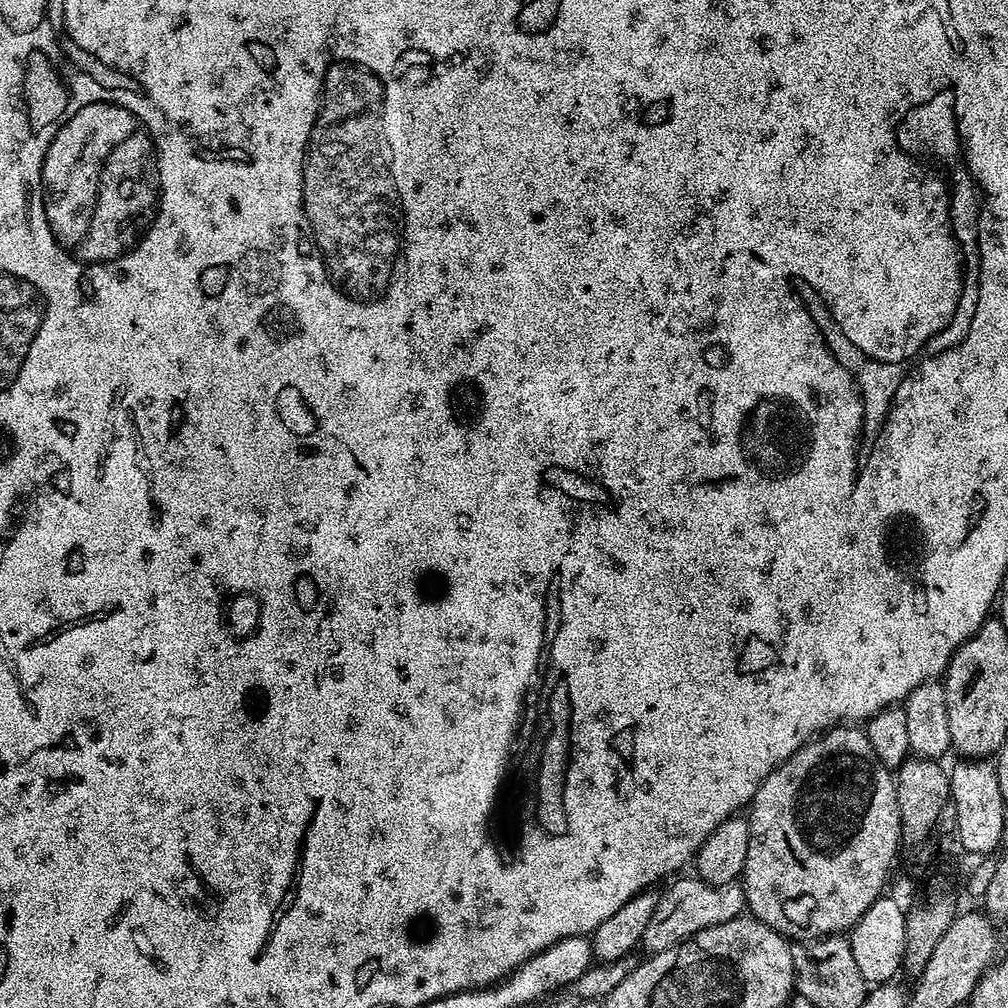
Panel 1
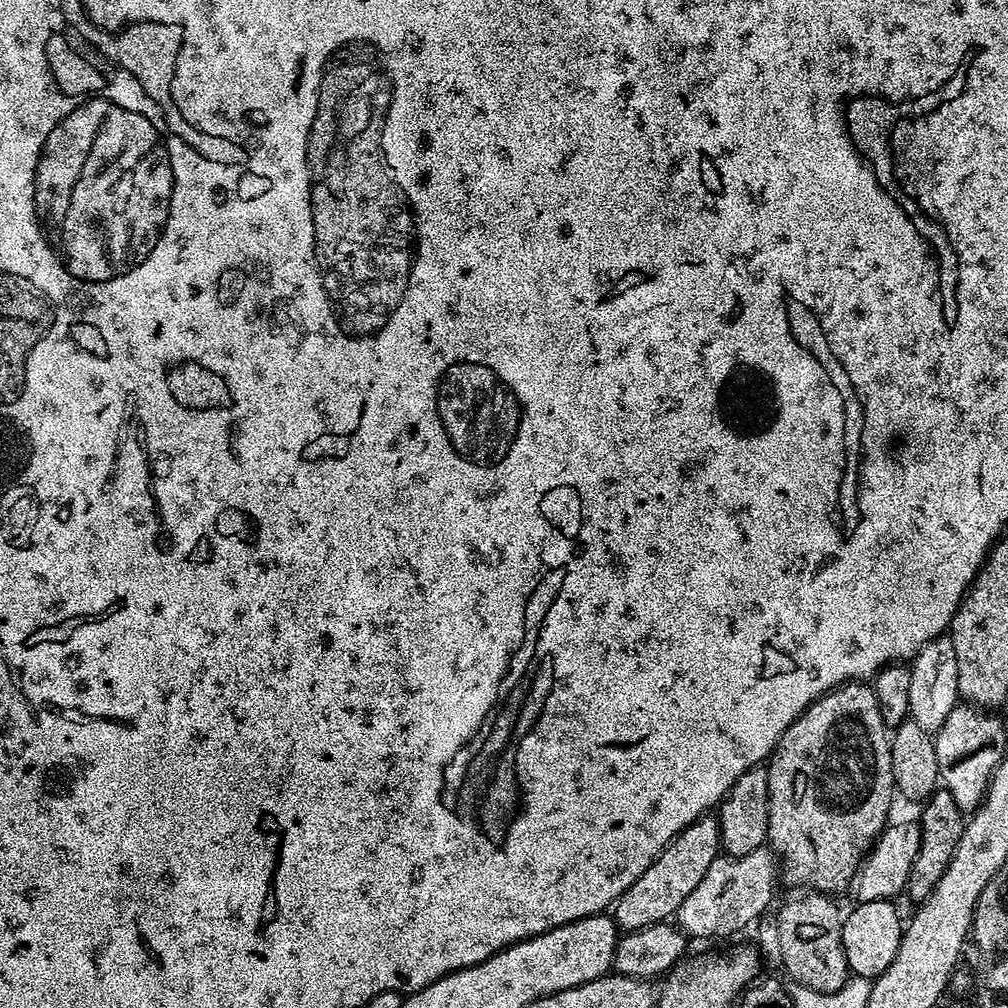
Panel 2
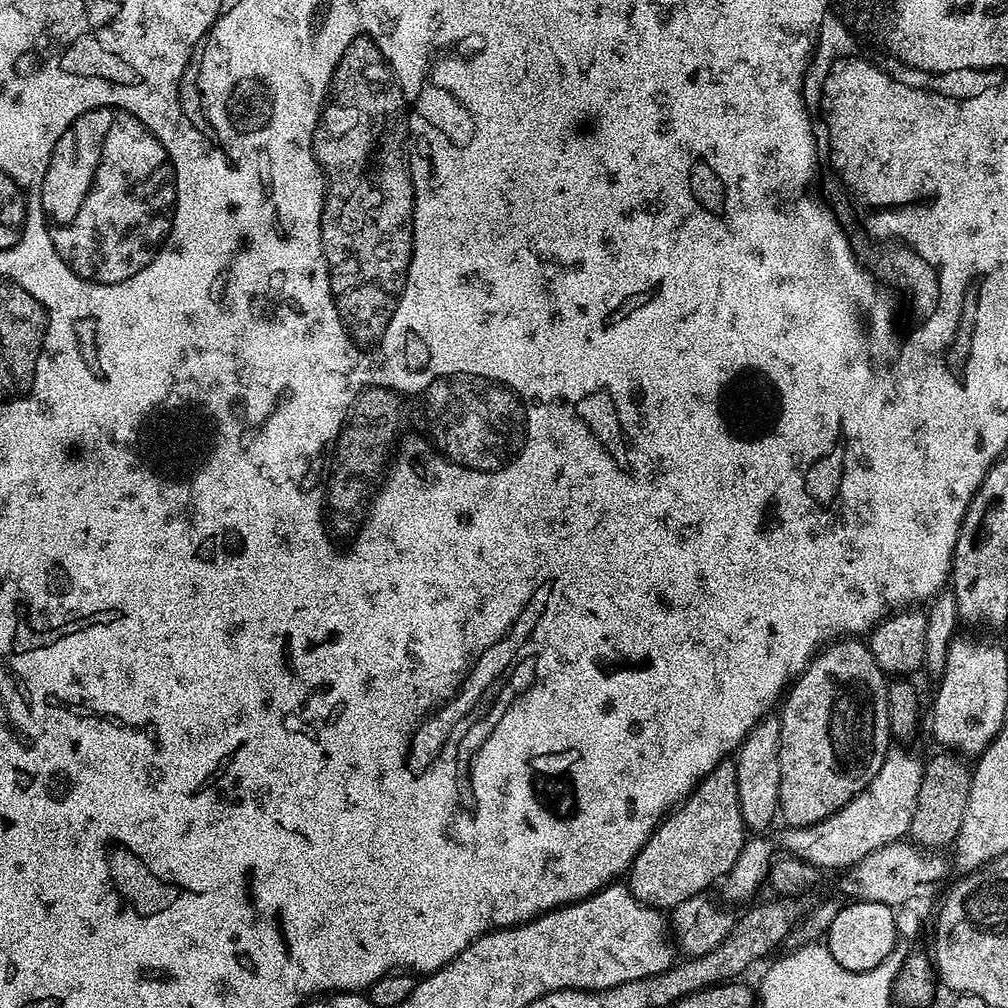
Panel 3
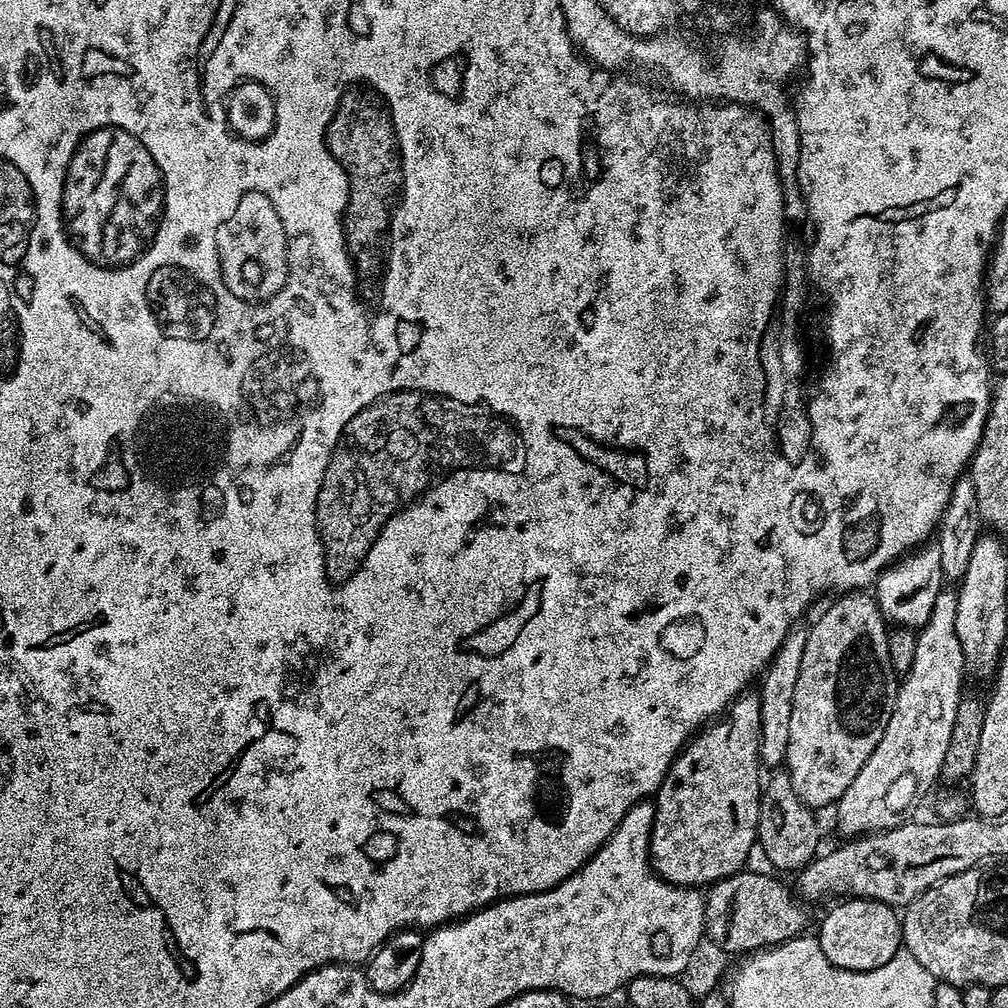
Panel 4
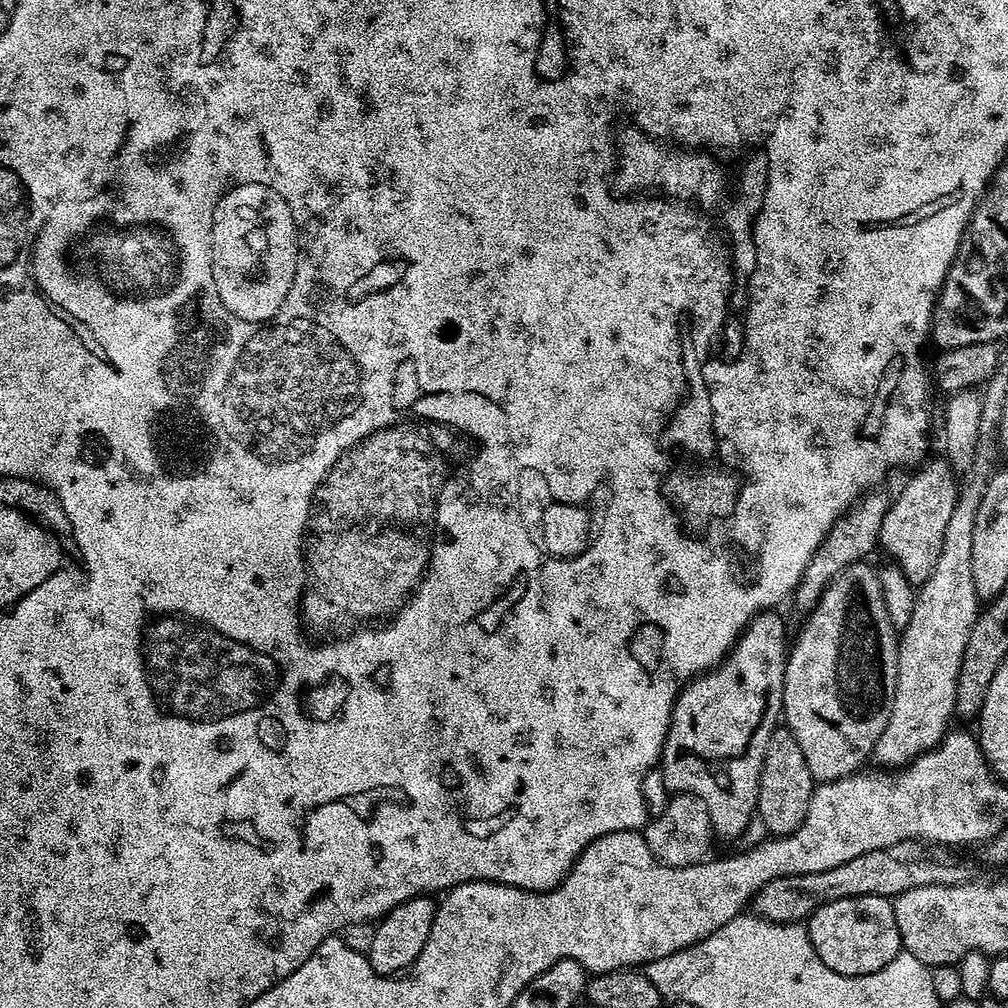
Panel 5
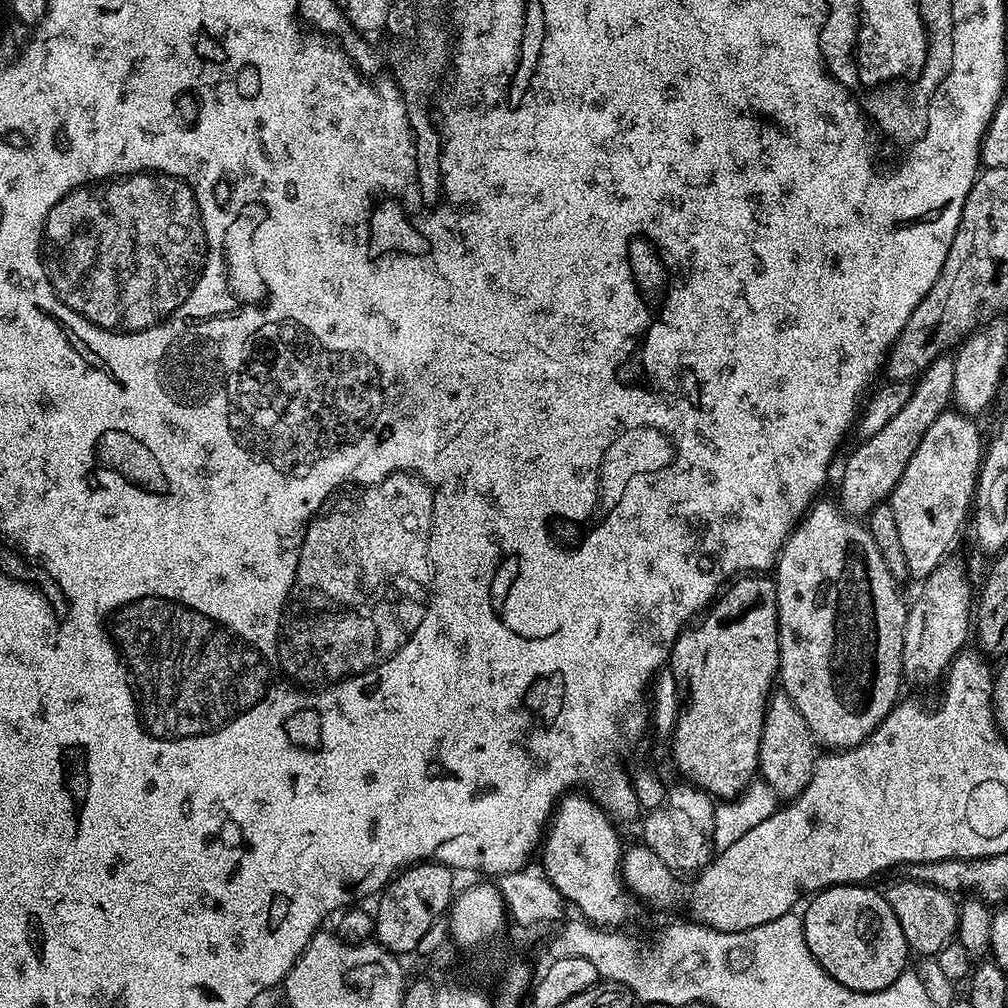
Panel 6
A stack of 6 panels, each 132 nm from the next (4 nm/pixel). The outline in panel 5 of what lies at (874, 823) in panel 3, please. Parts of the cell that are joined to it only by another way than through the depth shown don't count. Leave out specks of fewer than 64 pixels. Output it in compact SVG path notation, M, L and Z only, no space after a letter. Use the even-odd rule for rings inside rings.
M986 446L981 447L976 454L975 464L964 480L968 481L965 484L963 481L956 497L954 514L950 514L950 523L946 525L946 538L942 538L942 554L938 554L938 566L934 566L934 574L930 574L930 578L919 585L910 626L906 626L899 633L898 674L894 702L890 710L890 722L886 722L886 730L882 730L882 738L878 738L874 753L874 760L880 763L877 765L885 769L899 770L917 760L924 752L933 751L949 731L948 723L954 720L958 670L962 666L962 654L966 654L966 642L970 638L970 630L978 615L973 563L970 562L974 546L974 518L978 518L978 506L982 502L982 494L988 484L988 477L993 471L991 450Z

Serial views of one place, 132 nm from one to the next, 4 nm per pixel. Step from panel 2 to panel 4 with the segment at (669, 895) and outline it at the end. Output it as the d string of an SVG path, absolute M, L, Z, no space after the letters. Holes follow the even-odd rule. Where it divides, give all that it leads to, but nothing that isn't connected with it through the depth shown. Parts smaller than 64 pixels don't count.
M748 690L737 696L723 715L701 728L681 748L680 753L672 761L666 778L660 783L654 797L656 813L652 823L652 834L648 837L648 854L652 861L652 869L667 884L677 884L679 888L717 884L722 878L741 871L746 862L746 854L750 854L750 846L758 843L756 831L762 791L762 722L759 721L759 704L760 698L755 691Z

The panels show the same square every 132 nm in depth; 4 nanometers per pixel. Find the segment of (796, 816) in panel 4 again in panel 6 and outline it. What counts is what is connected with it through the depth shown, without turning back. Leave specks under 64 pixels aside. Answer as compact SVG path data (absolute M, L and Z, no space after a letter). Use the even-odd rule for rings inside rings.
M783 694L773 695L764 715L758 772L763 783L768 784L773 794L781 801L791 802L802 794L802 790L806 790L816 769L816 748L818 749L818 744L810 726L806 726L806 718L798 714L794 702L790 702L790 698Z

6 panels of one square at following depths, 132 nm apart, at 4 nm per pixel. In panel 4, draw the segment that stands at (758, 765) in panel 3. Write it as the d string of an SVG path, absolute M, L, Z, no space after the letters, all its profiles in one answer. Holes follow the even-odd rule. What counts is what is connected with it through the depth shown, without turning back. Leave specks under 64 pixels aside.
M794 626L791 631L788 632L786 638L782 642L782 646L775 653L771 663L765 669L760 683L761 688L758 688L758 695L760 698L759 704L759 721L762 722L762 730L760 731L760 762L765 769L776 770L781 767L786 761L786 750L788 749L788 743L790 742L790 721L791 711L793 709L794 691L798 684L799 671L802 666L803 651L806 648L806 638L808 637L808 631L805 627Z

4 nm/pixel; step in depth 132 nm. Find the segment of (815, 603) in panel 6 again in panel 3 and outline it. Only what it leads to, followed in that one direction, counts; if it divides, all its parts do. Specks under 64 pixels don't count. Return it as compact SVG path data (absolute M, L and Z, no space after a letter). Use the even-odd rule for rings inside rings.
M840 638L835 642L817 652L816 657L805 666L804 673L796 677L787 689L783 697L784 709L778 712L782 726L782 742L780 743L780 761L782 762L782 778L780 779L780 810L779 815L784 816L784 824L788 826L803 826L806 824L817 824L834 814L839 808L844 808L846 802L850 802L862 789L882 770L882 762L886 758L890 747L890 737L893 735L890 730L890 718L888 717L888 685L889 677L874 662L874 654L869 650L867 643L860 638Z

